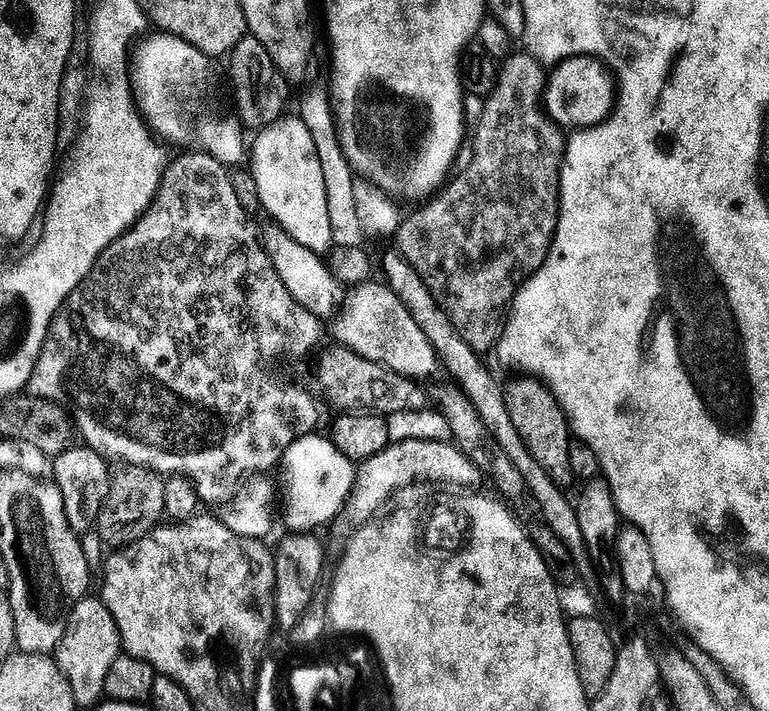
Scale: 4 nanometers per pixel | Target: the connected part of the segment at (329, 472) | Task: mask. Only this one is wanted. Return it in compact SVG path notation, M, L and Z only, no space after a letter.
M309 437L295 439L293 445L283 454L279 463L280 494L284 496L284 522L291 533L309 533L330 523L339 513L342 514L352 492L351 483L336 477L332 467L324 459L331 447L320 440L313 446Z

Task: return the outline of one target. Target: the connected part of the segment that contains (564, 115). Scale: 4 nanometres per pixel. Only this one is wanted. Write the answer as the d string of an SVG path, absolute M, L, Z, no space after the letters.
M581 54L571 55L555 65L544 87L543 109L549 120L561 130L598 128L613 114L617 104L618 84L605 65Z

